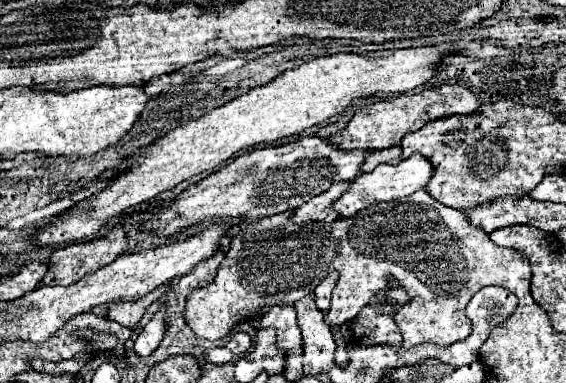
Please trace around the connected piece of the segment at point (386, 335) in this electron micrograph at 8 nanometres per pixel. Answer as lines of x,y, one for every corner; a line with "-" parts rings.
369,304
351,320
353,344
395,344
401,346
401,332
395,320
383,312
379,312
377,304

